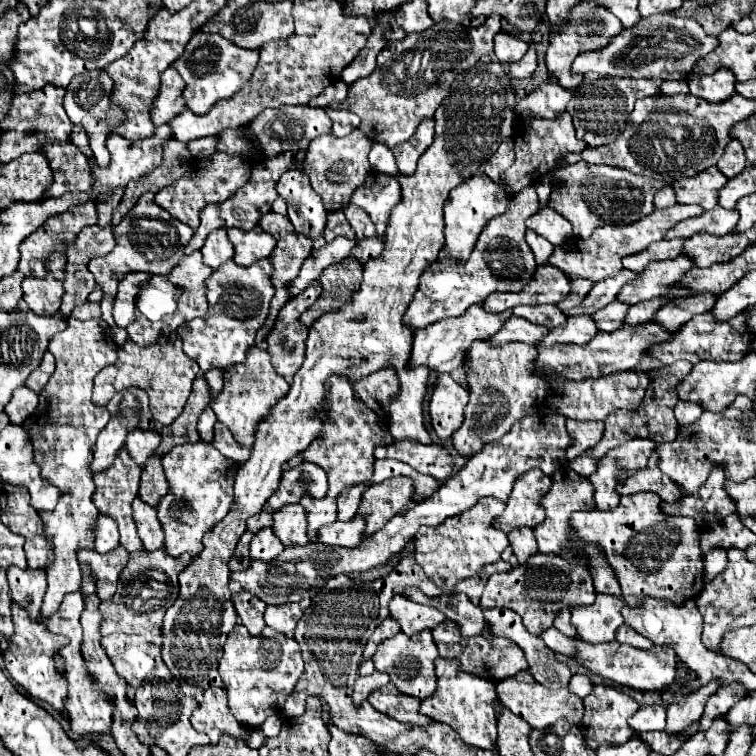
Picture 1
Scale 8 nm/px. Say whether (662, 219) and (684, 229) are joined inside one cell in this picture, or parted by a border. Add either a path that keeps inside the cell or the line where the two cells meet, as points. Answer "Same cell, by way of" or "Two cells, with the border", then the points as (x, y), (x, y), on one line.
Two cells, with the border (664, 240), (666, 233), (669, 230), (671, 230), (671, 228), (674, 228), (676, 224), (689, 218), (702, 216), (706, 211)

